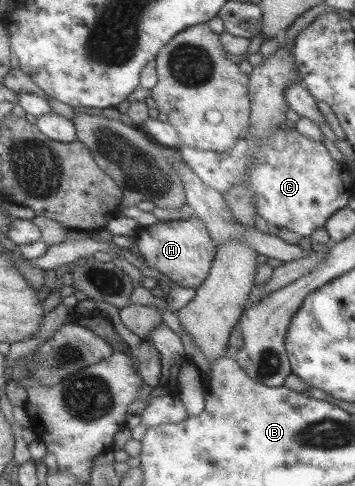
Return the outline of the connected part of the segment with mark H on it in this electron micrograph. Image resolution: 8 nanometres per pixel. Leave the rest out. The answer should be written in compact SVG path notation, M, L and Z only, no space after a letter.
M197 216L141 227L134 237L135 253L145 266L157 269L177 286L197 287L207 275L216 249L205 224Z

